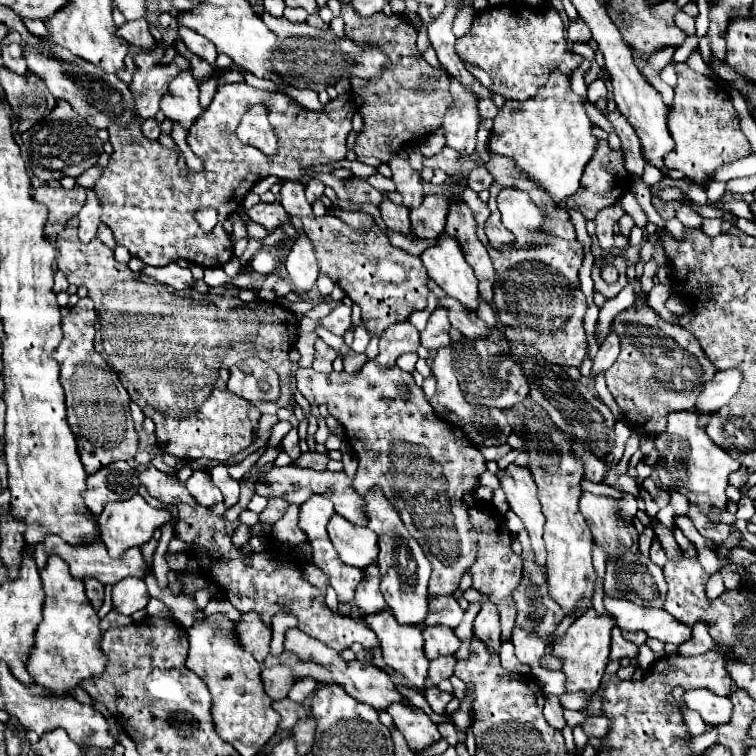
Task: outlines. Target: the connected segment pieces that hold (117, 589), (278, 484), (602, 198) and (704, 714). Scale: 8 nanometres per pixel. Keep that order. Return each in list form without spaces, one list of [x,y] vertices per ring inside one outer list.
[[[125,578],[117,586],[113,586],[113,608],[125,616],[147,606],[149,592],[141,578]]]
[[[283,466],[283,468],[273,468],[267,472],[267,476],[263,478],[261,484],[257,484],[257,494],[265,496],[265,498],[285,498],[291,504],[303,504],[305,500],[309,500],[309,496],[313,494],[323,494],[329,496],[329,500],[335,504],[335,512],[345,516],[349,522],[353,524],[361,524],[365,526],[365,500],[363,496],[359,496],[353,486],[351,486],[351,478],[347,478],[343,472],[317,472],[311,468],[299,468],[299,466]]]
[[[599,140],[593,160],[589,160],[589,164],[585,166],[585,172],[581,178],[581,188],[573,196],[569,196],[567,204],[571,208],[577,208],[585,218],[593,220],[601,208],[615,204],[619,200],[619,196],[623,196],[629,190],[629,186],[631,186],[631,176],[623,168],[623,154],[611,150],[607,140]]]
[[[691,690],[691,692],[685,692],[683,696],[683,702],[697,710],[701,714],[701,718],[707,722],[707,724],[727,724],[731,722],[731,714],[733,714],[733,702],[727,698],[727,696],[717,696],[709,690]]]

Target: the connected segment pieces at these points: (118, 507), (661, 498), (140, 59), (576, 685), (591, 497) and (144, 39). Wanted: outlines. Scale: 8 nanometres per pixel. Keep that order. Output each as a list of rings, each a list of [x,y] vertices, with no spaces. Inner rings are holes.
[[[133,496],[125,502],[109,502],[105,504],[103,512],[97,516],[97,522],[99,522],[99,532],[101,532],[101,542],[105,542],[107,550],[109,550],[109,556],[117,558],[123,550],[131,548],[131,546],[141,546],[145,544],[156,529],[159,526],[163,526],[163,522],[171,520],[171,514],[167,510],[157,510],[153,506],[149,506],[145,502],[143,496]],[[137,520],[137,524],[135,524]],[[153,522],[153,524],[151,524]]]
[[[650,477],[646,478],[642,484],[653,499],[655,499],[660,508],[664,508],[669,504],[670,494],[659,488]]]
[[[141,50],[133,56],[133,60],[135,72],[129,90],[135,98],[137,116],[141,116],[143,120],[153,118],[159,112],[159,100],[165,94],[165,86],[169,84],[169,80],[181,70],[191,69],[191,65],[179,54],[176,54],[170,65],[161,65],[153,60],[151,52]]]
[[[587,608],[565,632],[565,636],[555,644],[553,654],[563,658],[563,672],[567,676],[567,692],[583,690],[593,694],[603,678],[605,666],[609,662],[609,638],[613,630],[613,618],[609,614],[597,614],[593,608]]]
[[[583,492],[579,500],[579,510],[591,526],[595,542],[599,542],[605,548],[607,556],[615,556],[615,550],[621,550],[623,546],[637,552],[639,534],[617,512],[615,498]]]
[[[125,22],[123,26],[119,26],[117,36],[125,38],[129,44],[135,44],[141,48],[153,48],[155,46],[155,40],[149,32],[147,22]]]

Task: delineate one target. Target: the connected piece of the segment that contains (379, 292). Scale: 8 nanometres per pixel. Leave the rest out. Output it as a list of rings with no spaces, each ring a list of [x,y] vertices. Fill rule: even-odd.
[[[283,180],[281,204],[287,214],[297,216],[303,222],[303,230],[311,238],[319,262],[319,270],[333,278],[333,282],[347,292],[347,296],[361,306],[365,326],[371,334],[381,334],[395,322],[405,322],[409,312],[423,310],[427,306],[427,272],[419,256],[393,246],[385,232],[373,224],[367,230],[353,230],[341,218],[321,220],[311,212],[311,204],[305,198],[305,186],[301,182]]]

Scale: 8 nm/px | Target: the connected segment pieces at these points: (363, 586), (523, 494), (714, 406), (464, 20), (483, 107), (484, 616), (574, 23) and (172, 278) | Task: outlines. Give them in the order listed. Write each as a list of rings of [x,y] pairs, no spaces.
[[[369,564],[369,568],[363,568],[363,570],[365,570],[365,580],[361,580],[355,592],[355,604],[359,606],[361,616],[387,608],[379,590],[381,572],[377,572],[377,564]]]
[[[509,464],[507,468],[497,470],[497,478],[507,494],[507,502],[511,510],[523,520],[525,530],[529,532],[531,546],[535,550],[535,562],[539,566],[545,566],[545,544],[543,544],[545,516],[541,512],[537,500],[537,486],[529,476],[529,468]]]
[[[729,368],[729,370],[721,370],[715,374],[713,382],[705,384],[705,388],[701,390],[695,408],[699,412],[715,412],[721,406],[729,404],[729,400],[737,394],[741,386],[741,372],[737,372],[737,368]]]
[[[464,7],[457,12],[452,27],[456,37],[465,36],[470,31],[474,16],[475,11],[470,7]]]
[[[481,98],[477,106],[479,106],[479,112],[481,112],[481,118],[495,118],[497,112],[499,112],[491,98]]]
[[[467,588],[463,592],[463,596],[467,602],[479,602],[481,604],[481,610],[473,622],[473,632],[477,634],[477,638],[481,638],[487,644],[489,652],[497,652],[501,646],[501,640],[499,640],[501,628],[499,628],[497,606],[483,592],[477,592],[475,588]]]
[[[579,16],[575,20],[569,20],[569,28],[567,28],[567,34],[571,40],[581,40],[581,42],[587,42],[591,38],[591,32],[589,32],[589,26],[585,24],[585,20]]]
[[[167,264],[161,268],[143,266],[141,274],[147,274],[161,284],[169,284],[173,290],[185,290],[185,288],[193,286],[193,276],[191,276],[189,268],[181,268],[179,264]]]

